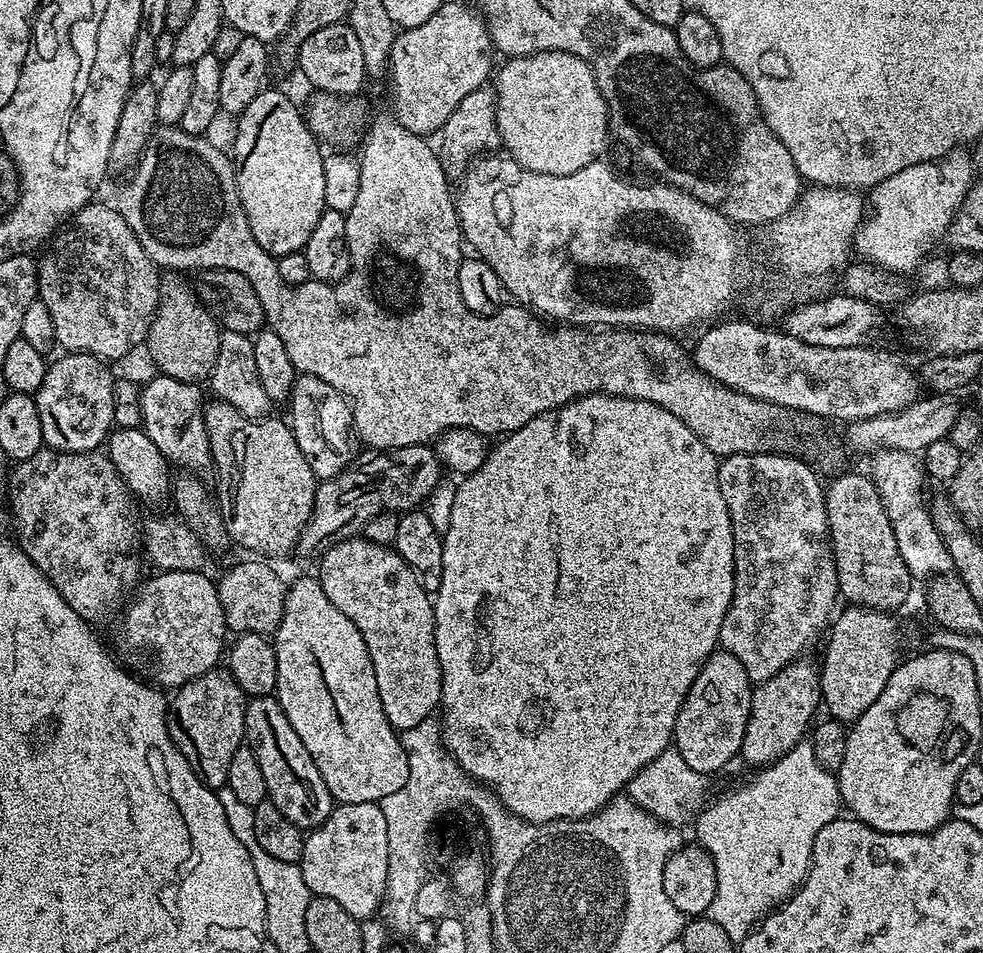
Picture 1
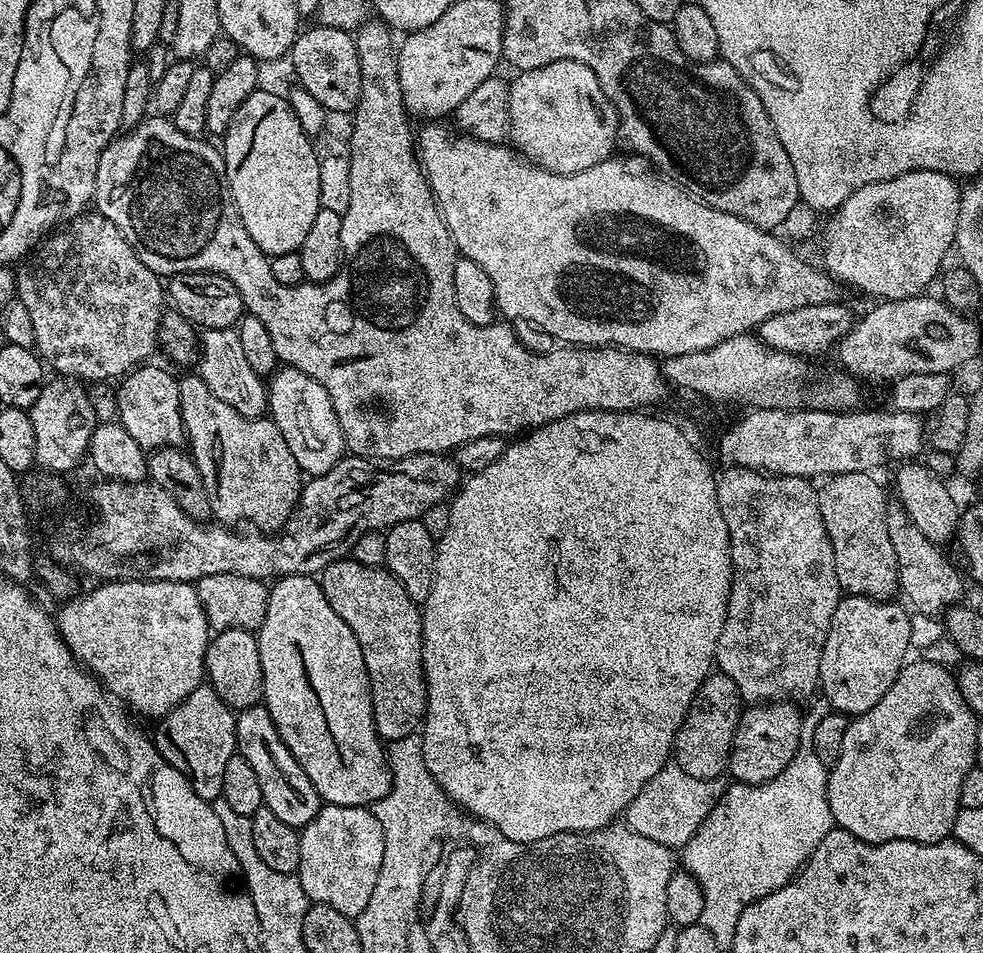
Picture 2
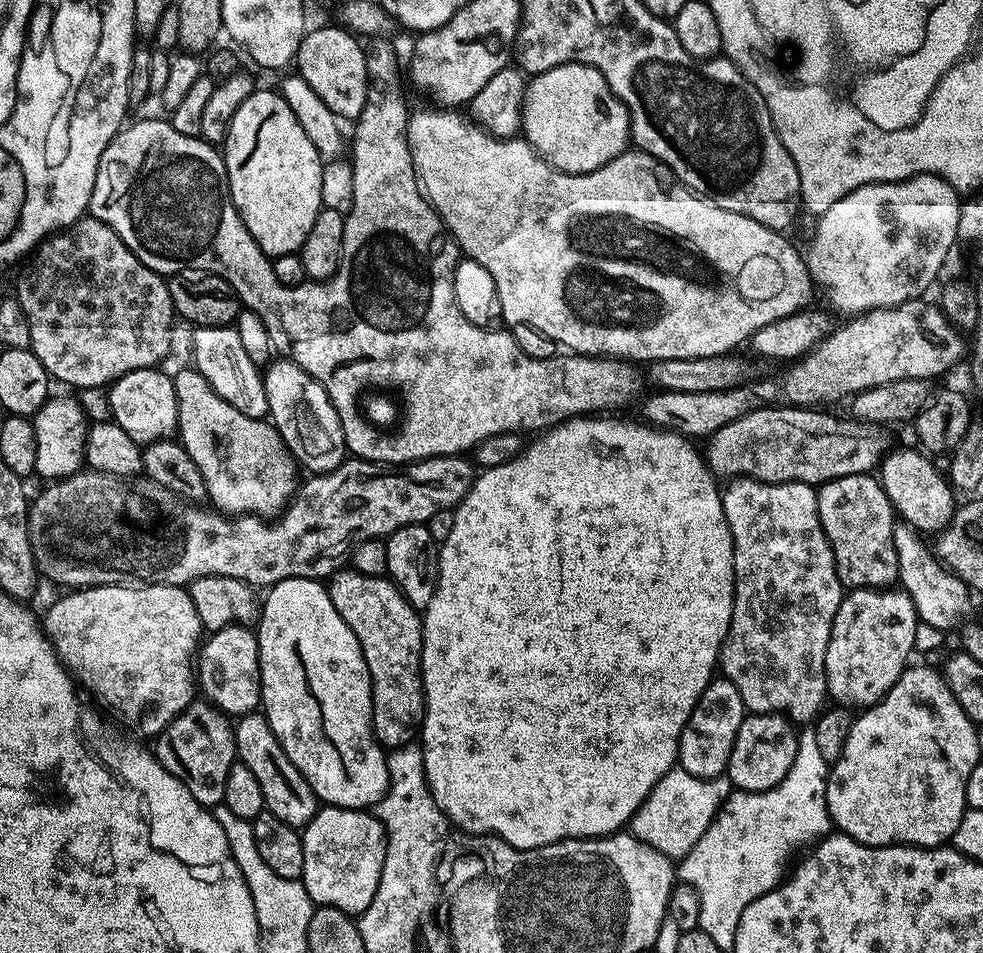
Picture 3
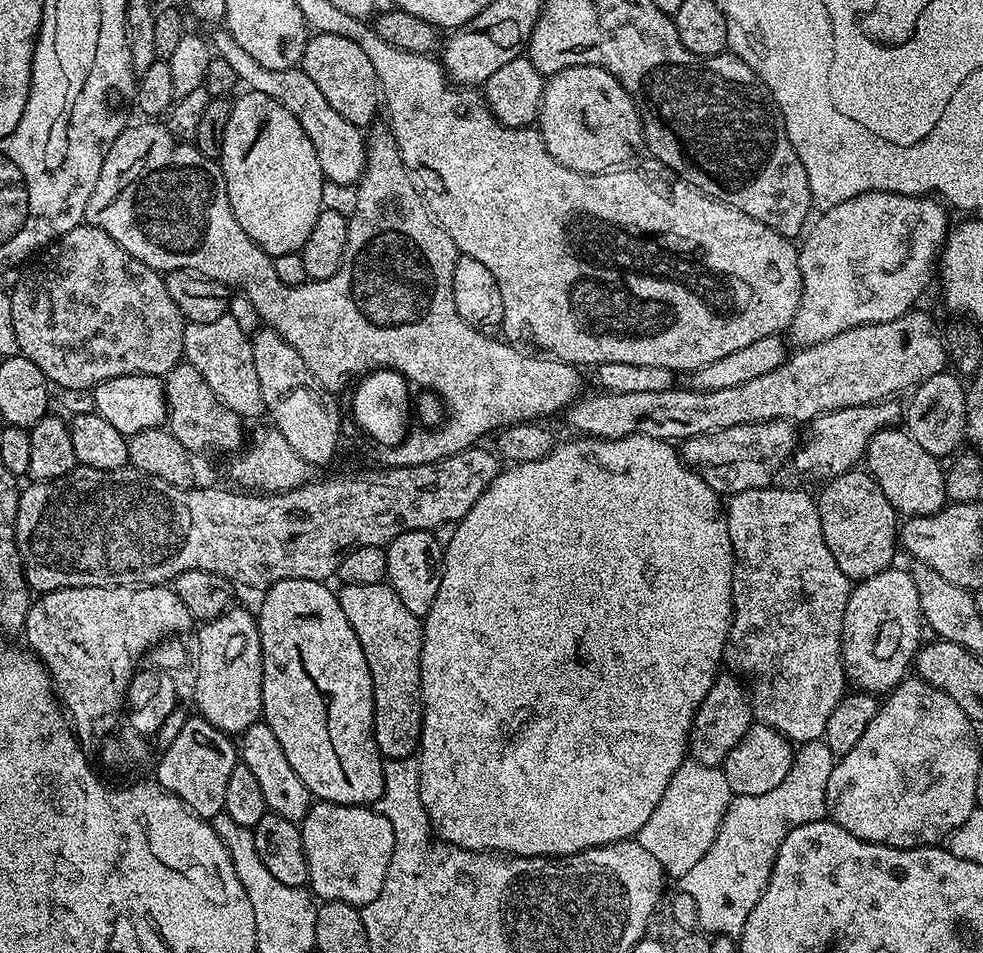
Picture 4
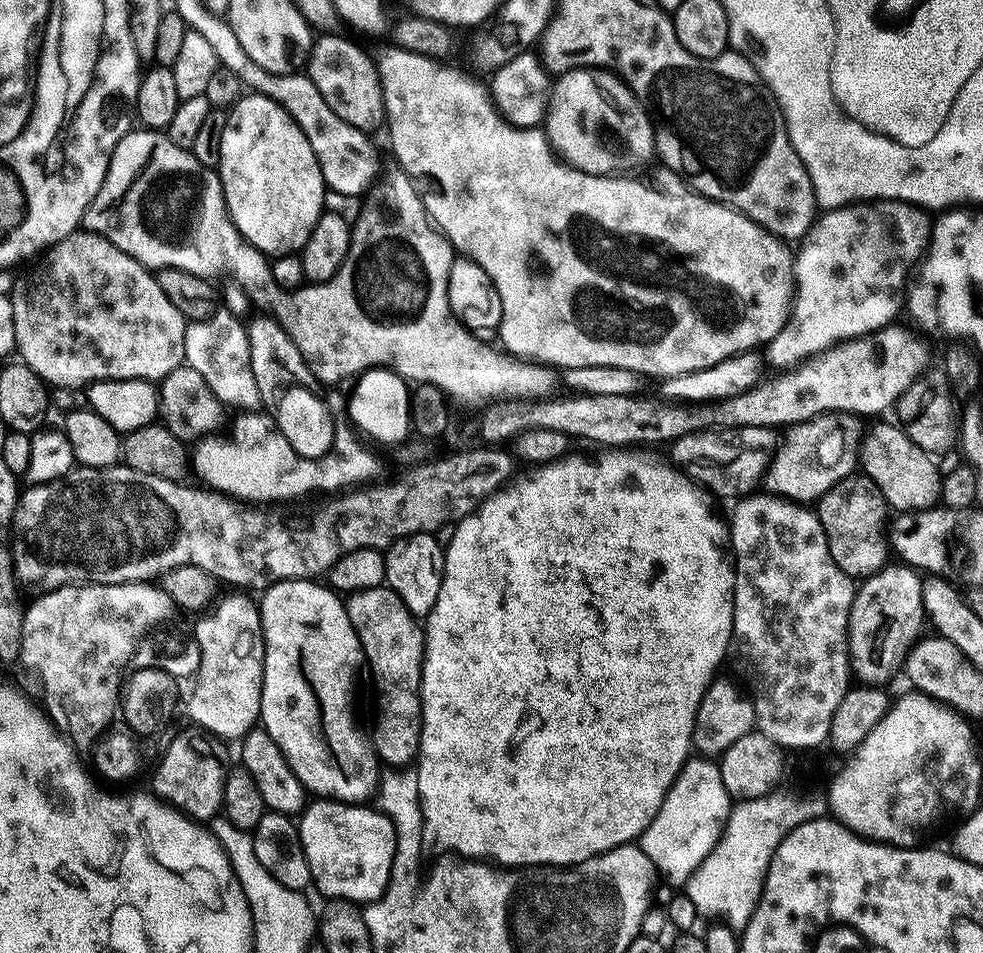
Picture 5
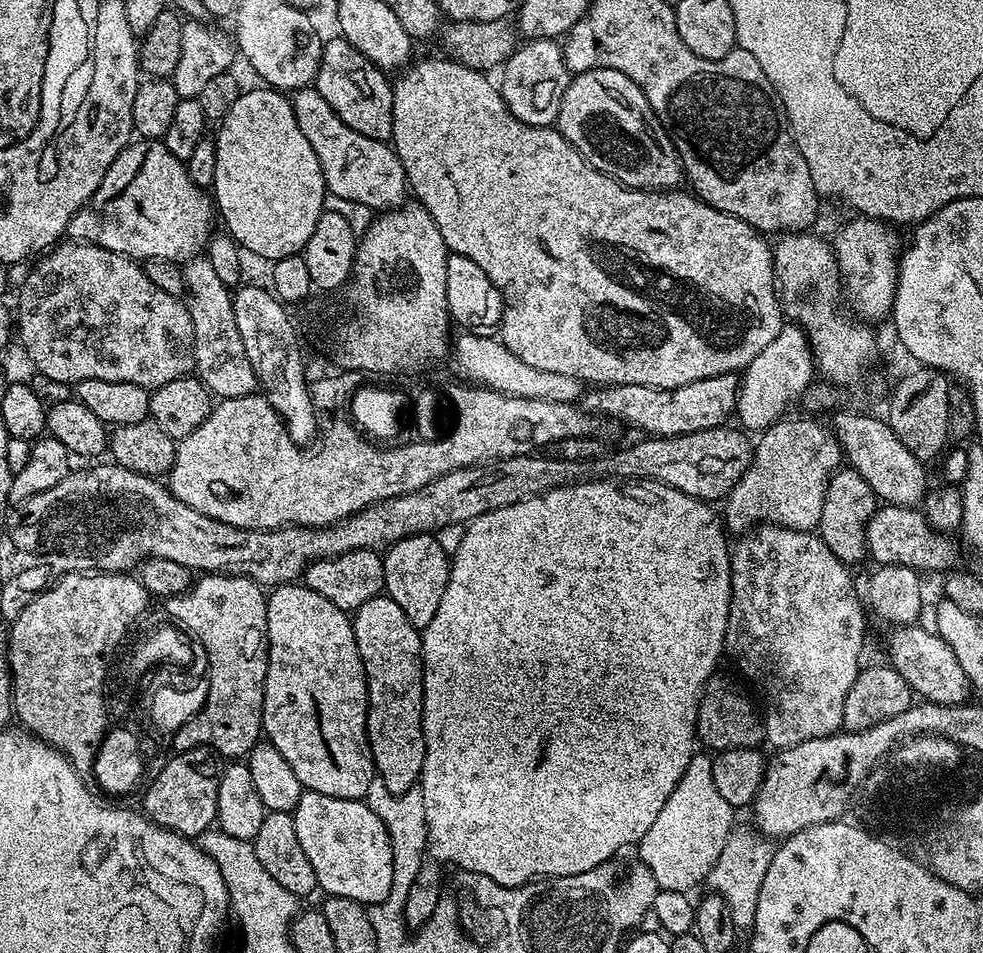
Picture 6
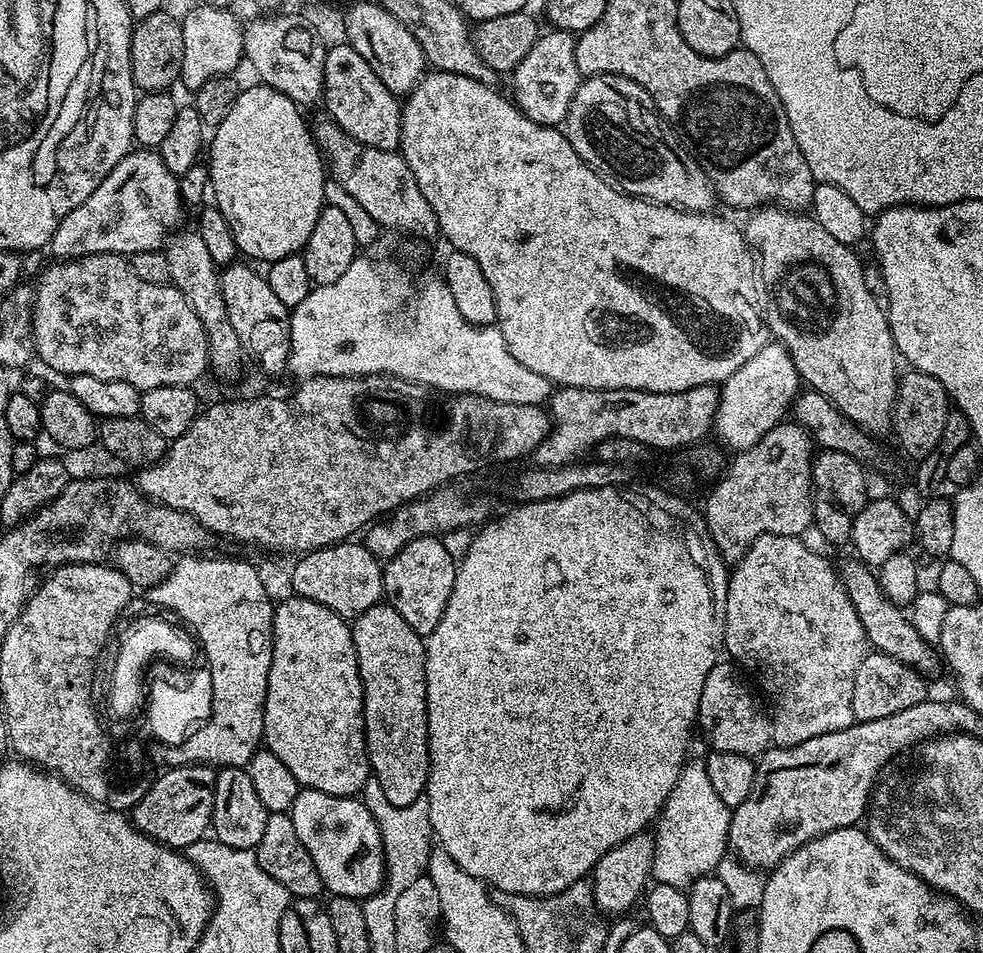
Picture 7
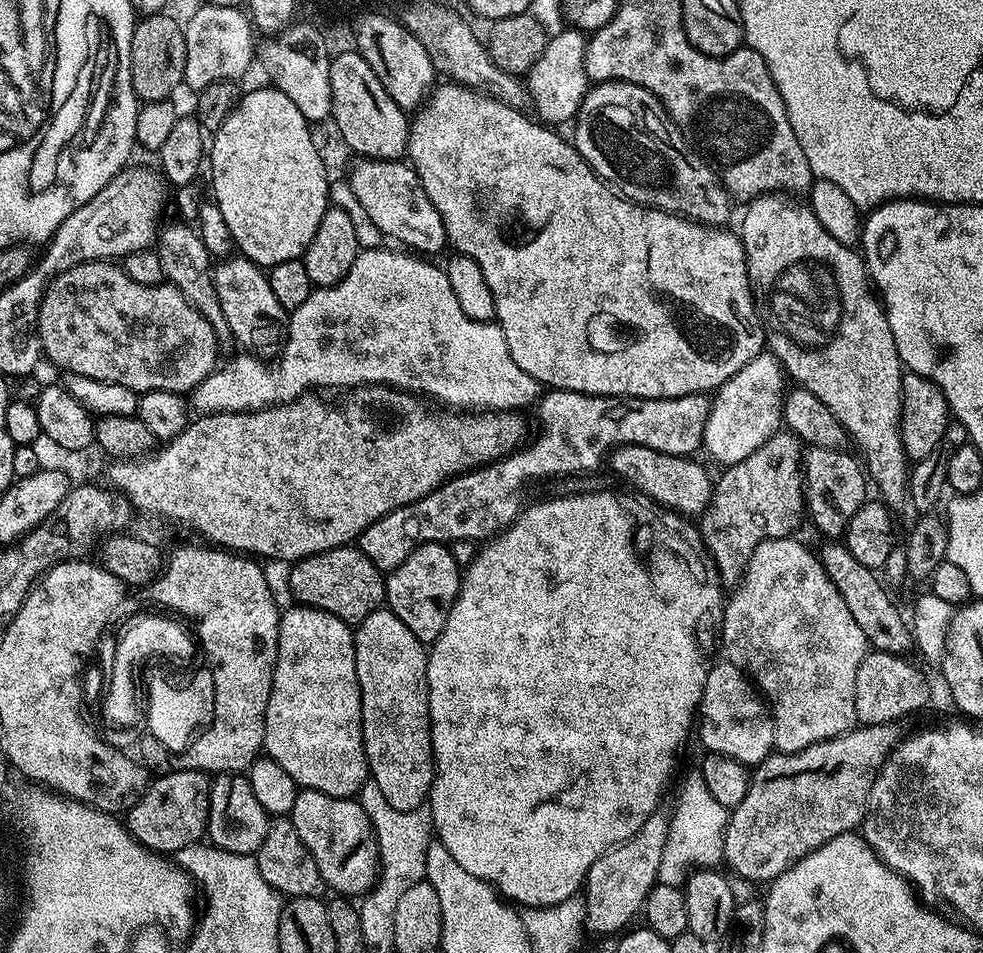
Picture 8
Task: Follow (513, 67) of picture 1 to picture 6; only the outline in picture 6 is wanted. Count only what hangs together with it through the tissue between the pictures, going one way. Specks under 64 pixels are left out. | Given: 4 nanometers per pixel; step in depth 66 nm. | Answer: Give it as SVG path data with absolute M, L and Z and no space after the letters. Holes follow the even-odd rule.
M595 68L575 73L566 86L566 94L562 94L555 127L592 167L613 176L617 184L641 190L676 190L681 187L680 157L676 154L671 136L657 120L650 102L646 102L646 94L642 94L640 87L618 70Z

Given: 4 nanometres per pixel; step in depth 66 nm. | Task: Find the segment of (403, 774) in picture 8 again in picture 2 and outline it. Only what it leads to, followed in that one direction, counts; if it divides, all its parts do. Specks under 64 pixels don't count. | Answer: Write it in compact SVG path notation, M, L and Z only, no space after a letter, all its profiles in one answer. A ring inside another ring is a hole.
M351 558L336 560L326 566L319 573L318 583L334 614L338 614L338 618L350 626L354 638L358 638L370 678L372 713L381 741L389 742L413 735L421 727L428 711L428 683L424 677L424 617L417 601L406 594L400 579L393 576L387 567L367 568Z

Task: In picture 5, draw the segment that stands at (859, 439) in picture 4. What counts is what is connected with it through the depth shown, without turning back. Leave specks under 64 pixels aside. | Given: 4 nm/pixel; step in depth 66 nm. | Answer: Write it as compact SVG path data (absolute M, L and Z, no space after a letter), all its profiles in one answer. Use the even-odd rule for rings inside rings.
M825 412L806 422L787 425L773 449L773 456L762 477L762 484L774 496L803 506L819 501L842 478L853 475L859 461L859 417L849 412Z

